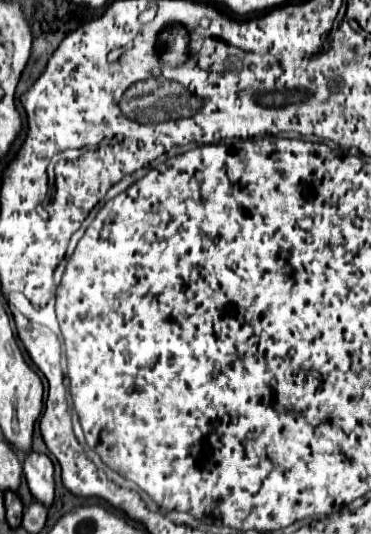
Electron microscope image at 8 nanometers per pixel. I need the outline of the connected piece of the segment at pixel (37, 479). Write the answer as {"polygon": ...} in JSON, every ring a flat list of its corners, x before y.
{"polygon":[[30,451,24,461,24,475,34,499,40,499,46,507,54,501,54,465,48,455]]}

